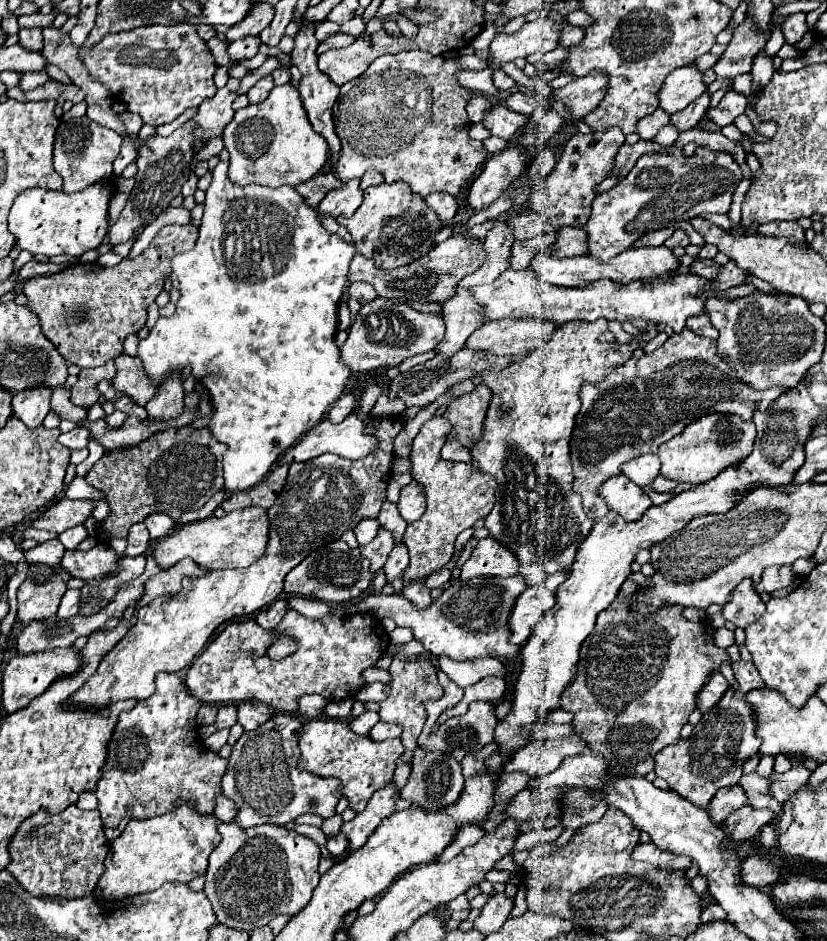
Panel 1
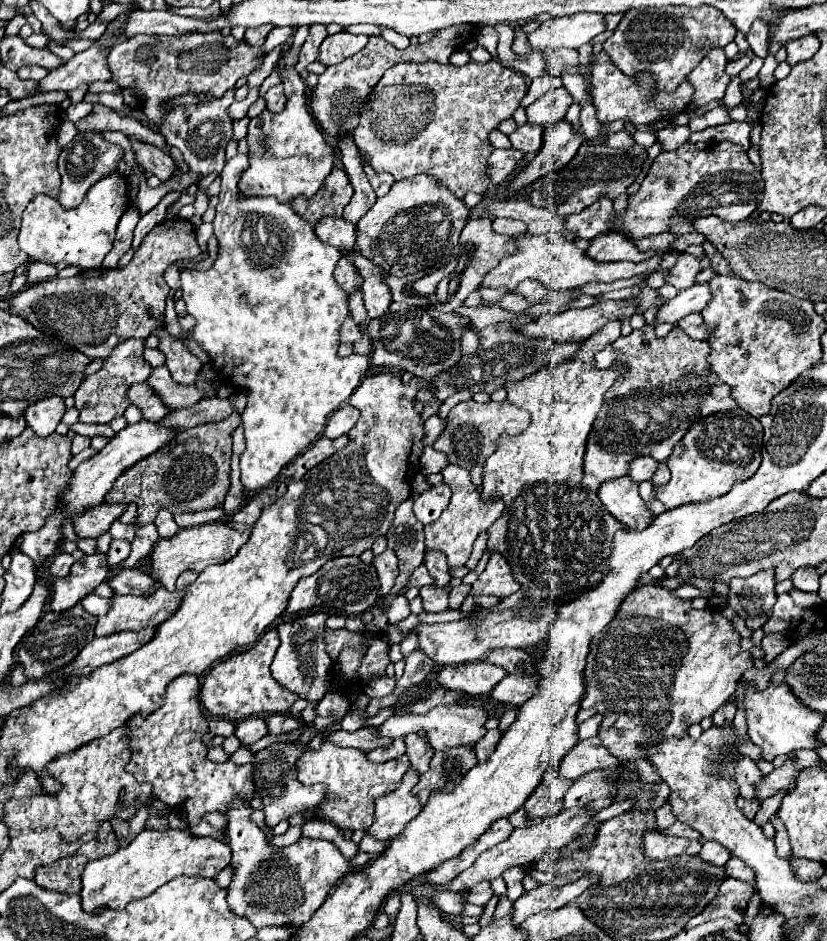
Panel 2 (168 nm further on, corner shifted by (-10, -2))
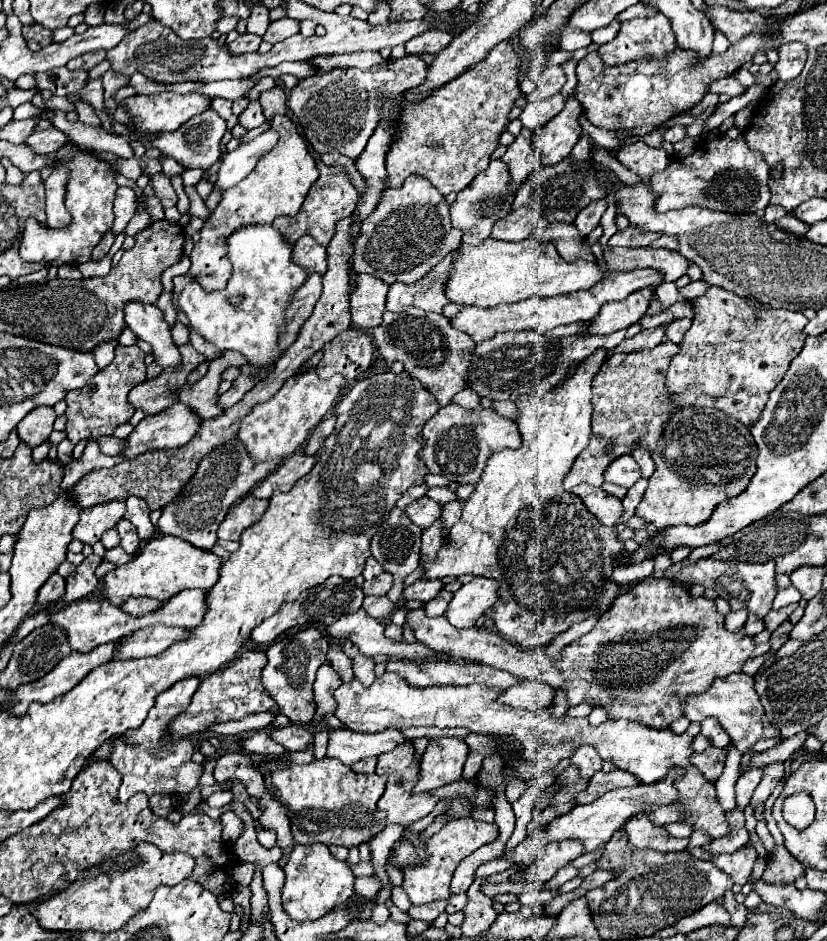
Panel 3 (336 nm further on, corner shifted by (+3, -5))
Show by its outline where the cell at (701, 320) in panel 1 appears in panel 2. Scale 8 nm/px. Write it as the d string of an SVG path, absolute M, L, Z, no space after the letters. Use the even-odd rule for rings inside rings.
M691 313L687 317L683 317L677 323L685 333L689 333L693 339L707 339L709 337L709 327L705 325L701 313Z

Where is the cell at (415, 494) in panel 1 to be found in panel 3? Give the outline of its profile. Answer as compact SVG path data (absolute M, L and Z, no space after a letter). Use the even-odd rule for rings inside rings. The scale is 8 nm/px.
M422 496L420 500L412 502L408 508L406 508L406 516L420 528L428 528L442 512L442 506L434 500L430 500L428 496Z

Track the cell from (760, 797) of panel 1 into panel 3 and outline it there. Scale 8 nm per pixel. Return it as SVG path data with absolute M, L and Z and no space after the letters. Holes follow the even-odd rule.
M710 746L708 750L700 752L700 754L692 754L690 760L692 764L712 782L718 780L718 776L722 774L722 768L724 768L724 758L726 758L726 752L724 748L714 748Z

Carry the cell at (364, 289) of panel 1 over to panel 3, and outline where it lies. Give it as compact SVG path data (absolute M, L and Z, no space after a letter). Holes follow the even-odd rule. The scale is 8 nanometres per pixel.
M368 274L356 276L356 288L350 296L350 314L352 324L362 330L376 328L382 322L382 314L386 312L386 294L388 284L376 280Z

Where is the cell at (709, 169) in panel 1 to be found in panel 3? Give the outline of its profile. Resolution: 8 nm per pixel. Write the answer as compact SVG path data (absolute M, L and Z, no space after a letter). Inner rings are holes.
M716 136L702 140L698 150L686 158L672 158L664 172L650 178L652 190L660 194L656 200L658 212L678 210L686 206L702 206L730 214L750 214L764 210L770 204L768 192L770 168L764 164L764 156L756 156L744 140L744 136L732 140L728 136Z

